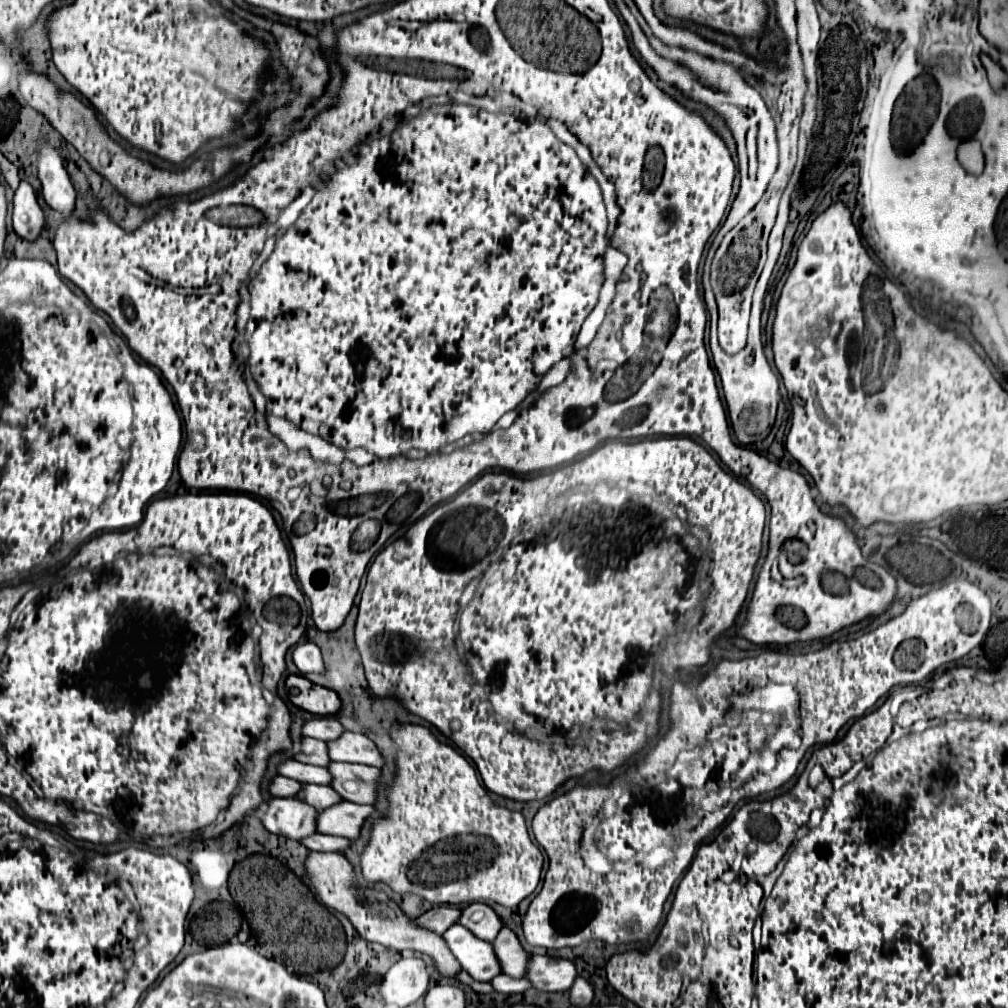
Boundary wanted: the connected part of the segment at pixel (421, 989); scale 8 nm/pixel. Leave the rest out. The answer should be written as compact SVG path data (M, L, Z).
M400 959L384 975L380 983L380 997L384 1003L406 1007L424 997L430 973L422 959Z

